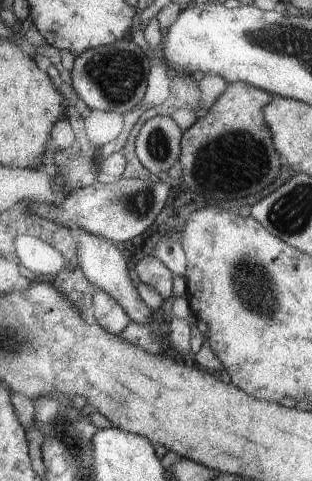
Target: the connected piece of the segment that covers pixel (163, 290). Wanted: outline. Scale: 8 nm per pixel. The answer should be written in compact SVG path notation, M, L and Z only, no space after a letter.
M155 256L144 257L136 267L142 283L152 286L163 298L170 299L173 295L174 275L161 260Z

